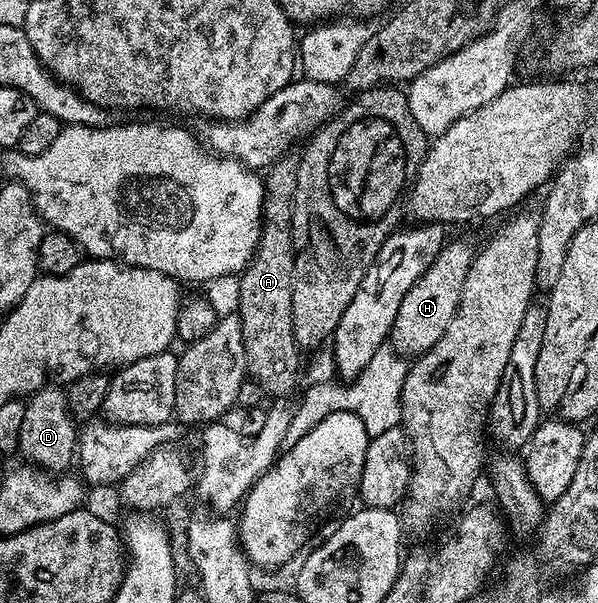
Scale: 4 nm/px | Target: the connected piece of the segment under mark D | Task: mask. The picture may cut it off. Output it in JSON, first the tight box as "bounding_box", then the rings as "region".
{"bounding_box":[19,385,77,473],"region":[[[48,385],[32,391],[25,403],[25,421],[21,421],[19,451],[28,464],[52,473],[63,473],[77,455],[77,423],[67,404],[62,386]]]}

